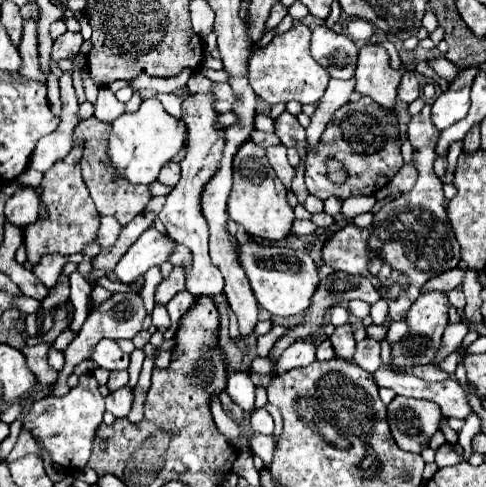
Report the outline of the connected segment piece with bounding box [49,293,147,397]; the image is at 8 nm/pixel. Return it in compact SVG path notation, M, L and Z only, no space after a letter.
M113 293L105 303L101 303L93 313L89 313L89 317L83 323L79 335L65 349L65 365L63 365L63 369L59 373L59 379L53 385L53 389L51 389L49 395L63 397L69 391L67 377L73 373L73 369L75 369L77 363L81 363L83 359L87 359L93 353L95 345L101 339L105 339L105 337L107 339L133 339L141 331L141 325L143 325L145 317L147 317L147 309L143 307L143 297L139 293Z

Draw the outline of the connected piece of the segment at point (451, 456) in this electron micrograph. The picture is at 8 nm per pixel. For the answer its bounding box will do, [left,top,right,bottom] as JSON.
[435,441,463,467]

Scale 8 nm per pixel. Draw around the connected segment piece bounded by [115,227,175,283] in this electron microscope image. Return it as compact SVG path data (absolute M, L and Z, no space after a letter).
M149 227L115 265L115 273L119 281L131 283L139 275L143 275L149 267L169 261L173 249L175 241L169 235L163 235L155 227Z

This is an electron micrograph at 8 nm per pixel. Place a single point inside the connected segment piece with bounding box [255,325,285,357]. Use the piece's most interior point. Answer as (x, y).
(263, 345)

